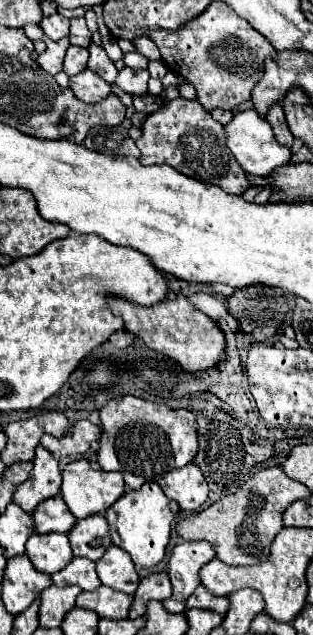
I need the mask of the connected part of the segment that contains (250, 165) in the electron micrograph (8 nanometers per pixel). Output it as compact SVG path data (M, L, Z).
M255 109L249 111L237 111L235 117L225 125L225 139L227 139L227 147L229 151L235 155L237 163L243 167L243 171L253 173L253 175L261 175L265 177L267 173L271 173L273 169L287 165L291 161L291 149L287 149L285 145L279 145L273 129L267 121L263 121Z

